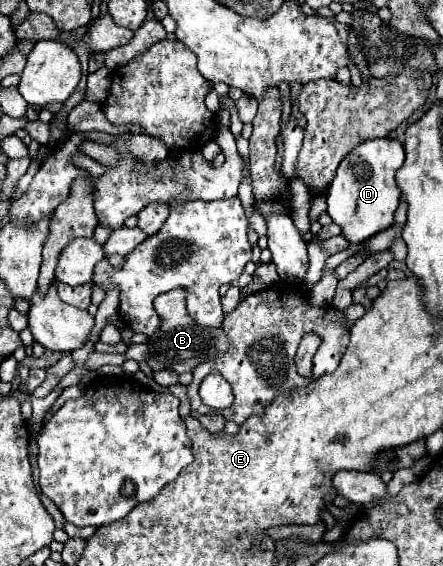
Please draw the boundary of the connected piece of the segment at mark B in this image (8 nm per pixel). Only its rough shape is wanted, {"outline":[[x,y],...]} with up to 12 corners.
{"outline":[[185,291],[155,299],[165,319],[125,359],[153,371],[193,371],[229,349],[223,329],[197,325]]}

